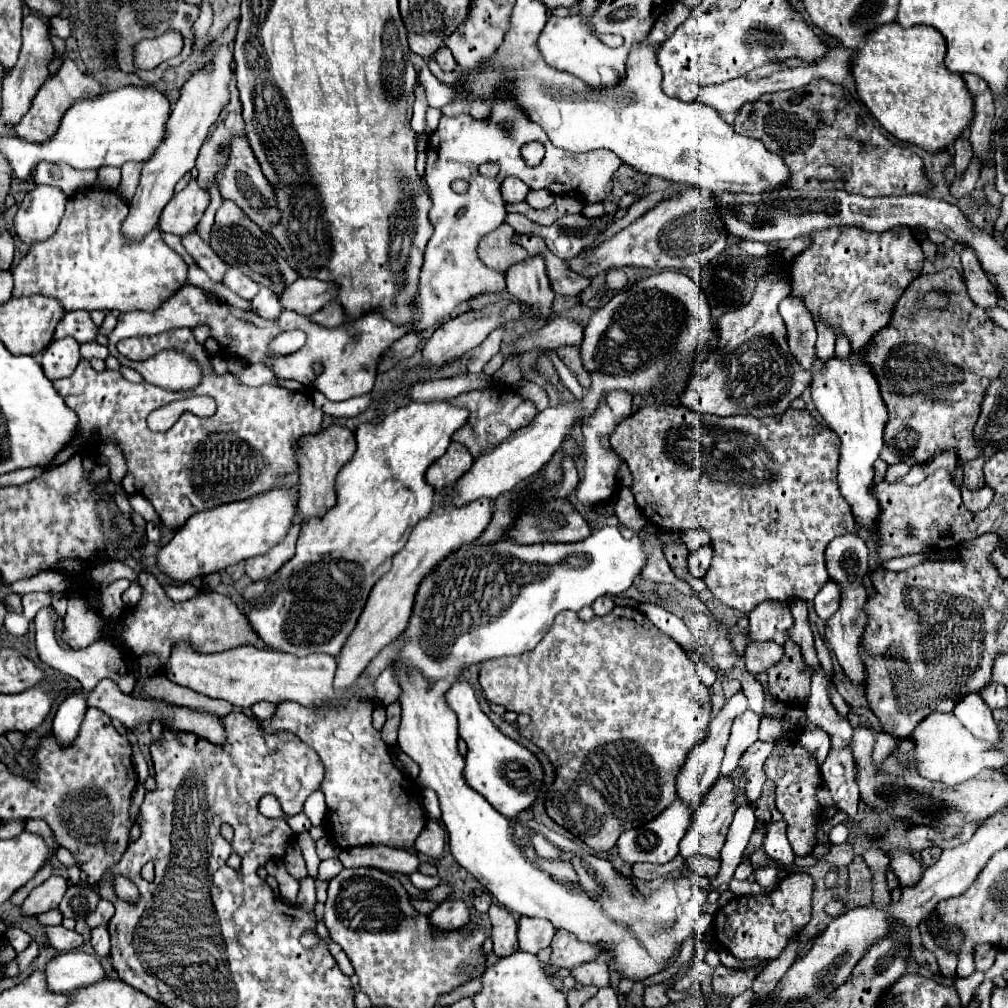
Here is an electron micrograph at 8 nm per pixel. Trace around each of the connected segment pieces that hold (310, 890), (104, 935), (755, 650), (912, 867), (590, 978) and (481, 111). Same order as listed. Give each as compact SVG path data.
M307 876L307 878L303 878L303 880L300 881L296 905L305 908L305 910L311 910L316 902L315 881L311 876Z
M97 926L97 928L91 930L91 944L93 944L93 950L99 956L107 956L109 954L109 932L107 932L107 926Z
M767 640L767 642L753 642L747 646L743 660L749 672L761 672L771 668L773 664L777 664L783 658L785 650L783 646L779 646L775 640Z
M893 848L889 852L889 858L891 858L891 870L895 872L895 876L897 876L901 886L911 886L911 884L915 884L921 878L921 866L911 856L909 850Z
M607 958L581 964L579 968L571 970L571 974L573 974L575 980L579 980L585 986L589 986L589 984L593 984L597 988L611 986L611 976L609 976L611 970L609 970L609 964L607 964Z
M471 98L469 100L469 114L477 116L477 118L485 118L489 112L489 102L481 100L481 98Z

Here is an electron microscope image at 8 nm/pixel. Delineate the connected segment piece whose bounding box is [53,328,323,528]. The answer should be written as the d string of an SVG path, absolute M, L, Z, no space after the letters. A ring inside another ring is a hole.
M175 328L169 332L159 334L159 348L177 348L185 350L193 358L199 360L203 366L203 380L197 386L197 390L187 392L167 392L153 384L131 384L123 378L123 374L113 370L97 372L91 368L89 360L81 360L75 372L67 378L53 380L53 388L59 392L59 396L65 400L65 404L77 412L77 434L75 438L83 440L85 450L97 452L101 444L115 442L127 462L127 472L135 478L135 490L145 496L157 514L161 516L161 522L167 528L179 528L191 518L195 512L203 512L207 508L213 508L215 504L225 504L231 500L245 500L247 496L255 496L255 492L263 492L263 488L271 488L271 484L279 484L279 480L295 480L299 476L297 466L297 444L305 434L315 434L321 430L323 412L313 406L313 400L309 394L293 392L281 386L259 386L251 388L245 384L239 384L239 378L231 372L217 374L211 366L211 358L203 344L199 344L193 336L191 328ZM191 396L211 396L217 402L217 412L211 418L199 418L193 412L183 412L181 418L169 428L167 432L153 432L147 426L147 416L171 402L185 400Z

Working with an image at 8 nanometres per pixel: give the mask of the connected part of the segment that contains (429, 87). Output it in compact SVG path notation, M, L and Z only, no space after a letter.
M427 66L421 68L421 72L419 72L419 84L425 86L425 90L427 90L427 102L429 102L429 106L433 106L433 108L443 108L445 104L449 104L449 102L453 100L455 90L443 86L443 84L429 72Z

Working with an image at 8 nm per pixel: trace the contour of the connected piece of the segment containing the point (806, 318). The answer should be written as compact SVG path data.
M787 296L779 304L779 314L787 326L787 336L791 344L791 352L803 364L803 368L811 370L815 362L815 326L813 318L797 296Z

